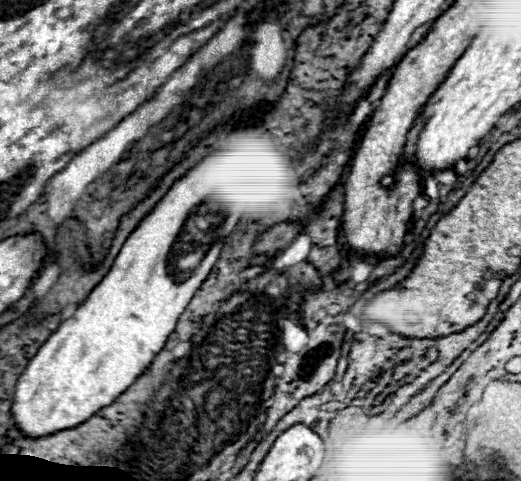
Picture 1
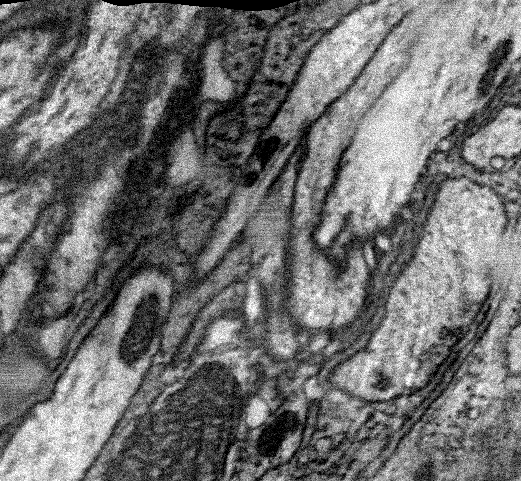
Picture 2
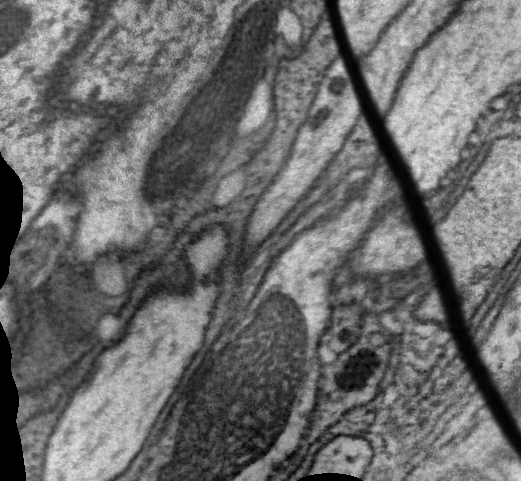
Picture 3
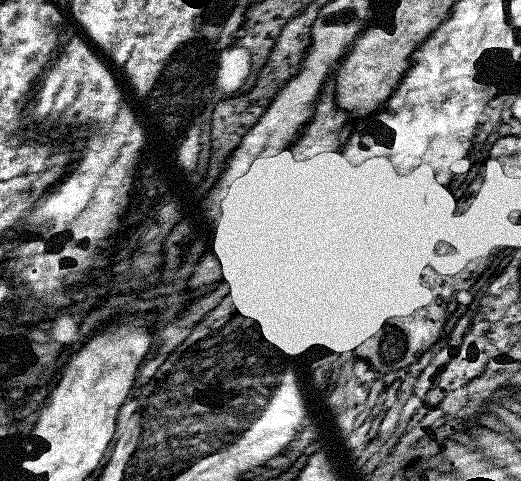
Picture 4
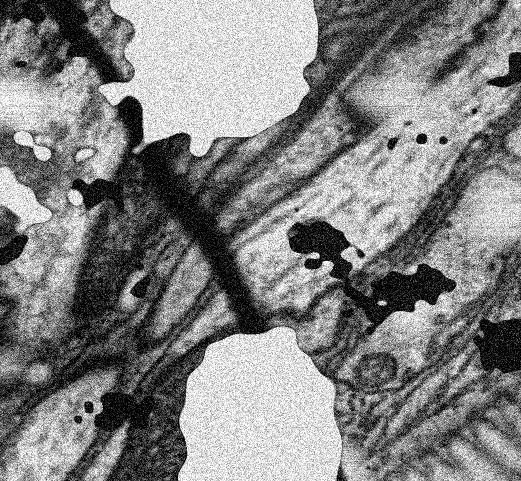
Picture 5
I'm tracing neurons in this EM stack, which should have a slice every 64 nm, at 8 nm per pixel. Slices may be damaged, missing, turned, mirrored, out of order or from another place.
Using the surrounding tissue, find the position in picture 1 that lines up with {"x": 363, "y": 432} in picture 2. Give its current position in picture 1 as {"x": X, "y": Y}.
{"x": 408, "y": 373}

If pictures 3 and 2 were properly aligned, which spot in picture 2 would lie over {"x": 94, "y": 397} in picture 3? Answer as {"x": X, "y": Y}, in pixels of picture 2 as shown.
{"x": 29, "y": 449}

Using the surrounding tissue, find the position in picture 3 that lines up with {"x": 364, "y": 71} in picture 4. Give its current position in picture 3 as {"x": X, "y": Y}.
{"x": 378, "y": 68}

